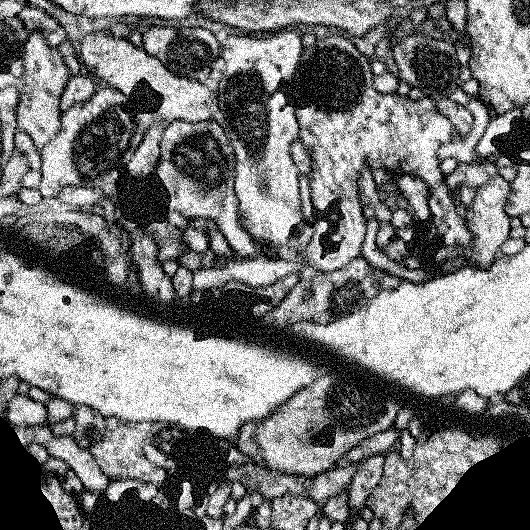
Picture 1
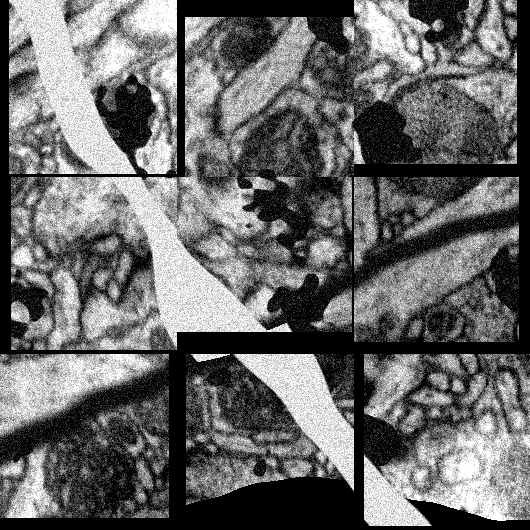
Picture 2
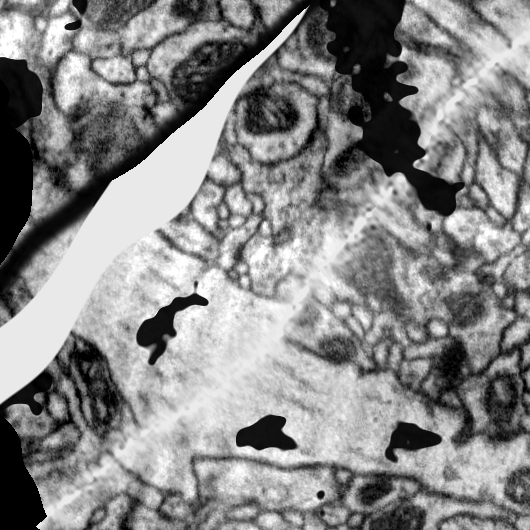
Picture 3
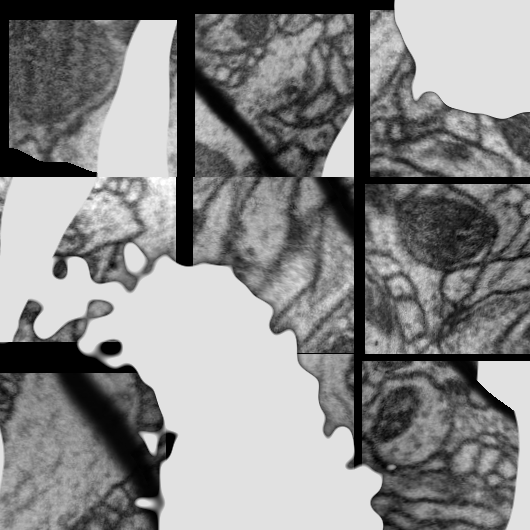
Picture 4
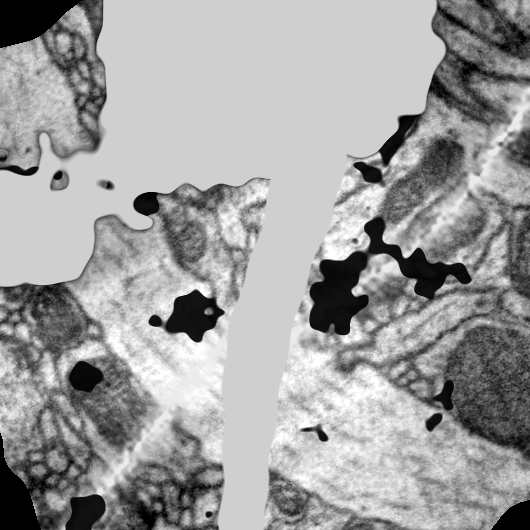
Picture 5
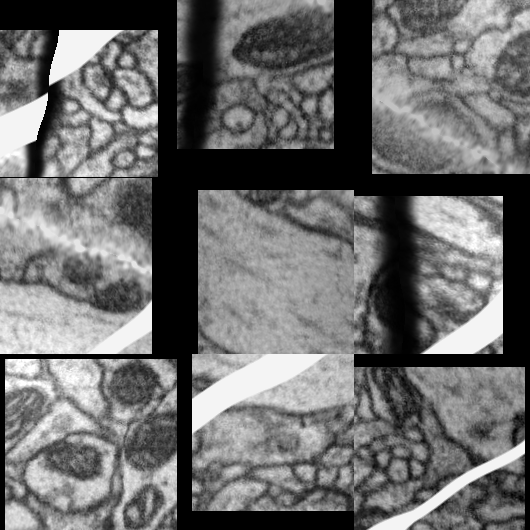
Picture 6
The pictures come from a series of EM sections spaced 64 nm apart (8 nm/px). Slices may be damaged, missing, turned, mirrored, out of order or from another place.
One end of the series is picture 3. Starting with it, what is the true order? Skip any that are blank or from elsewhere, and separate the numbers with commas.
3, 6, 4, 1, 5, 2

